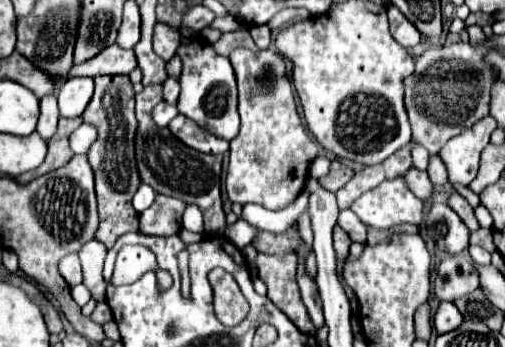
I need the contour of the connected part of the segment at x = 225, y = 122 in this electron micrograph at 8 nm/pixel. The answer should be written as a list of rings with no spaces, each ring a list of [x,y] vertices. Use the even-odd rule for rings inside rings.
[[[193,39],[191,43],[181,45],[177,55],[183,61],[183,71],[179,75],[181,85],[181,95],[177,101],[179,113],[193,119],[209,133],[231,141],[239,131],[239,113],[237,113],[237,83],[229,59],[215,53],[215,49],[203,39]]]

